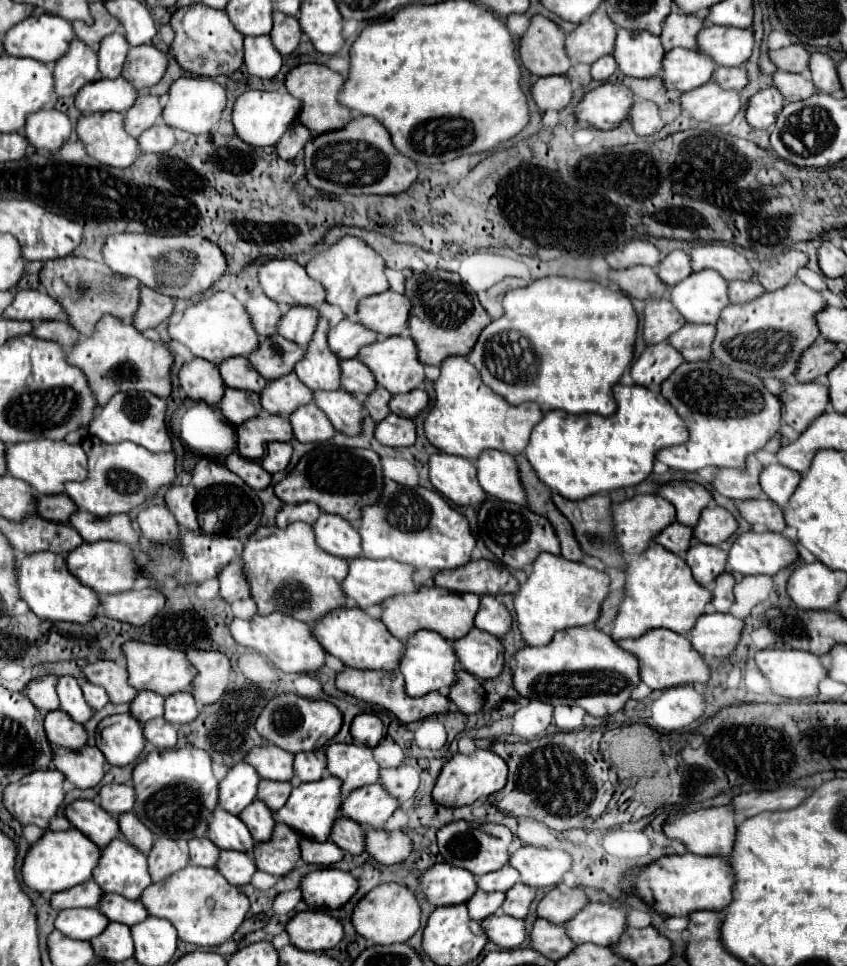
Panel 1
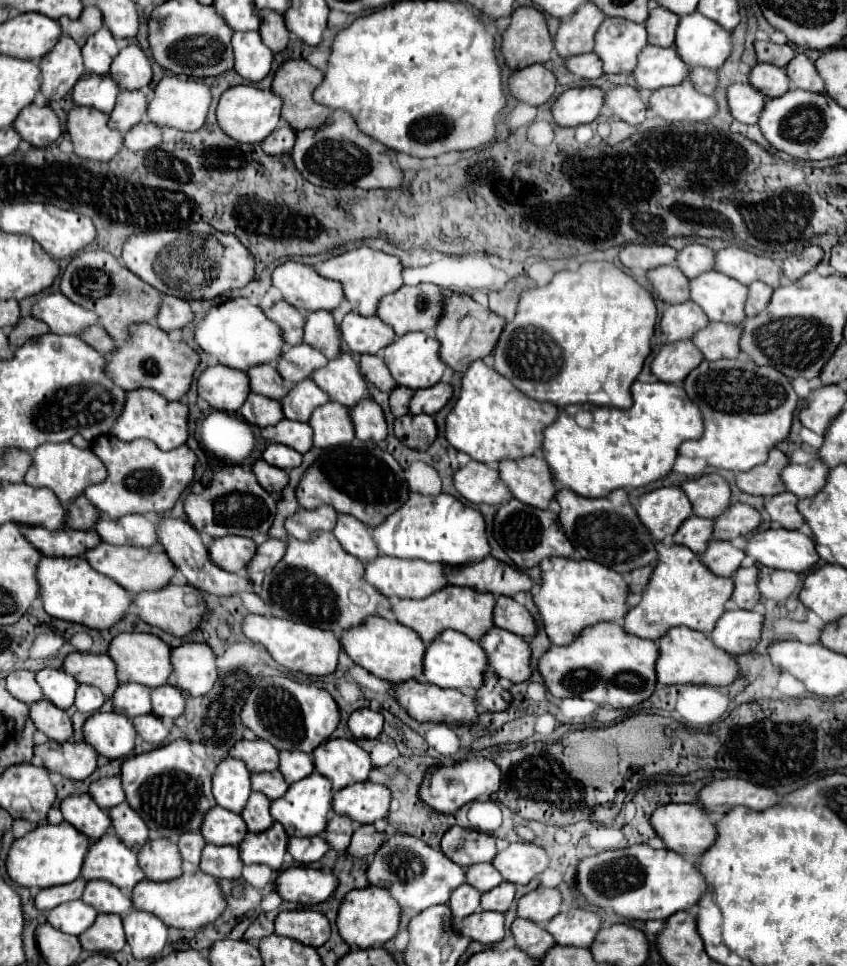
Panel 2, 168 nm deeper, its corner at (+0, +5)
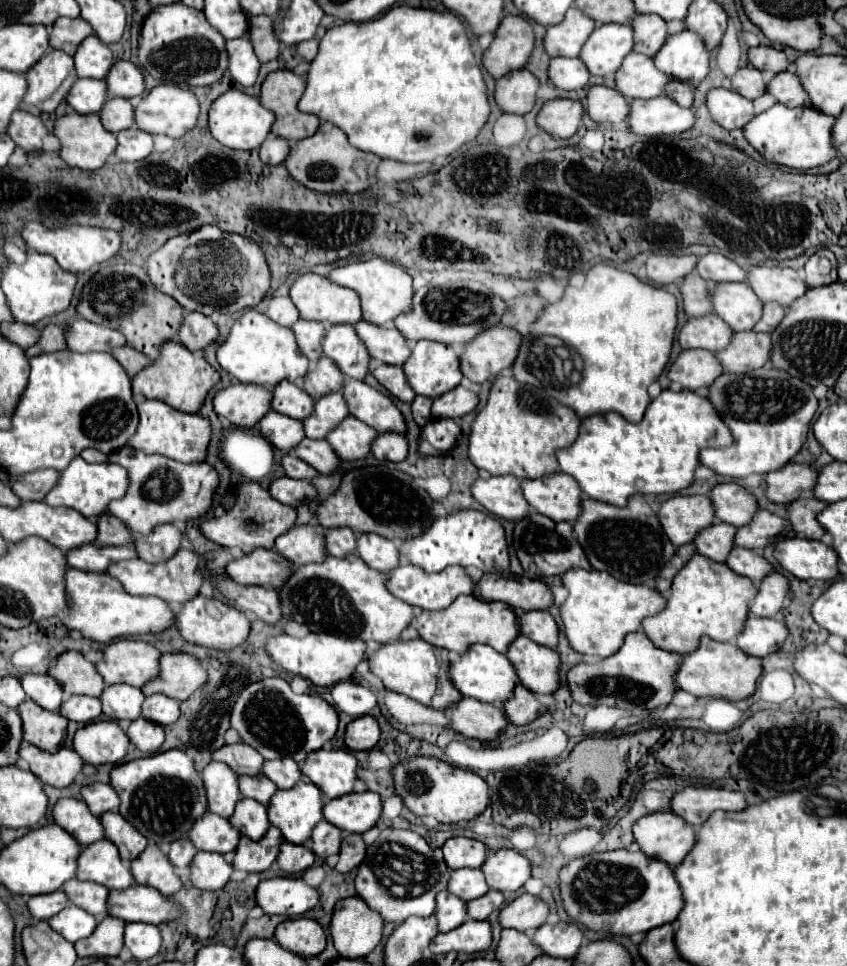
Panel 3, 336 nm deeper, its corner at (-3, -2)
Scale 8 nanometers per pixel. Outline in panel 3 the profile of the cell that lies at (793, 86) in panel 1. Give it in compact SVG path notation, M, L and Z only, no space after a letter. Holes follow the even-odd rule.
M752 66L740 68L740 70L730 78L730 82L732 82L732 88L734 88L738 94L742 94L744 98L748 98L748 100L756 100L756 98L760 98L762 94L766 94L766 84L768 84L768 82L764 80L762 72L756 70L756 68L752 68Z

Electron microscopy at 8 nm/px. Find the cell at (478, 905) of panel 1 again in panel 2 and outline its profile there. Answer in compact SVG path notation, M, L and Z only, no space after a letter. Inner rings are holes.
M463 883L455 891L451 891L451 899L449 899L451 921L463 919L463 917L479 911L479 901L481 901L481 893L475 887L469 887L467 883Z

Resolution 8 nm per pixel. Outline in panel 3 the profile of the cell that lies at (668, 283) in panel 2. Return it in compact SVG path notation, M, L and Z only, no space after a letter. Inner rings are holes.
M696 272L688 274L680 282L678 288L682 292L682 304L684 304L686 316L702 316L702 314L712 312L712 304L710 304L712 286L714 282L702 280Z

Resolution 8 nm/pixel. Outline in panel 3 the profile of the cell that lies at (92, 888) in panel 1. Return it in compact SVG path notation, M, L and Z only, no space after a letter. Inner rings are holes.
M56 890L44 896L32 896L28 900L28 910L36 920L48 920L66 906L68 906L68 896L64 894L64 890Z

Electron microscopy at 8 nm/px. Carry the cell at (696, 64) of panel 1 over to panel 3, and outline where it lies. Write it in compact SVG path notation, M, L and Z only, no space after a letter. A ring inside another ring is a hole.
M630 52L622 64L622 68L616 72L616 88L628 98L656 98L664 94L666 82L672 78L664 74L662 70L656 70L656 64L652 58L644 54Z

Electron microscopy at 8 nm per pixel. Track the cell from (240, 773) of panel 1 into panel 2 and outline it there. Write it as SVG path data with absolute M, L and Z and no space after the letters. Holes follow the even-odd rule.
M231 757L223 759L213 773L213 795L217 805L239 813L251 795L249 775L251 773L247 771L245 763Z

